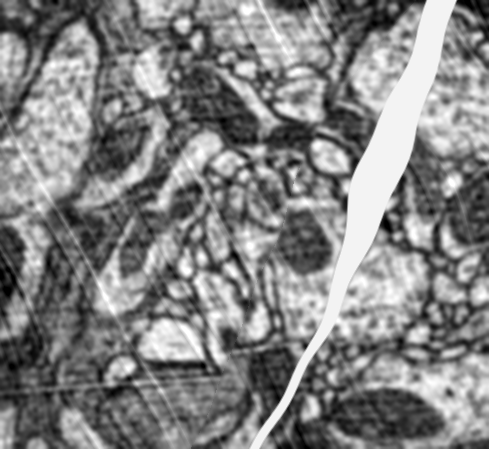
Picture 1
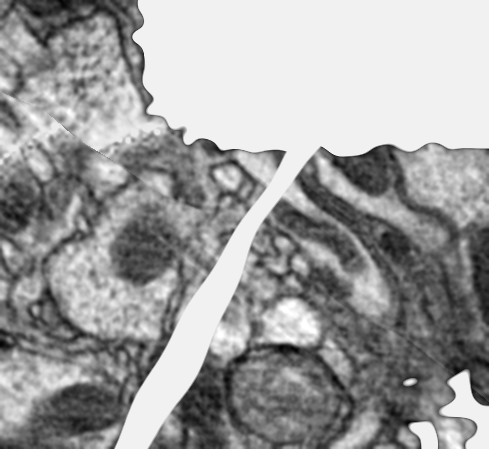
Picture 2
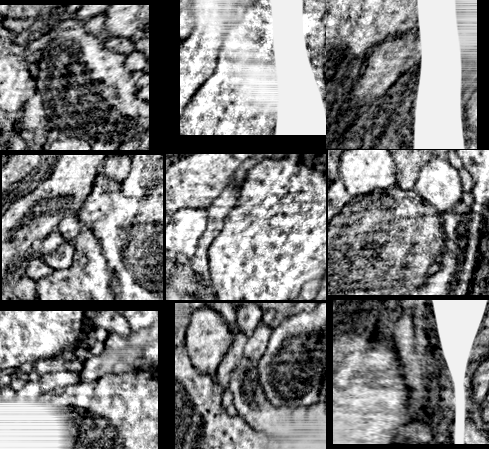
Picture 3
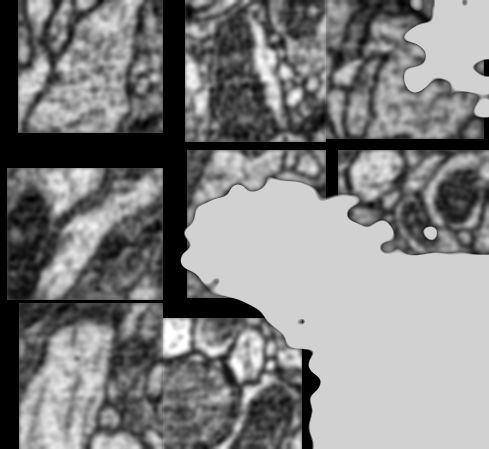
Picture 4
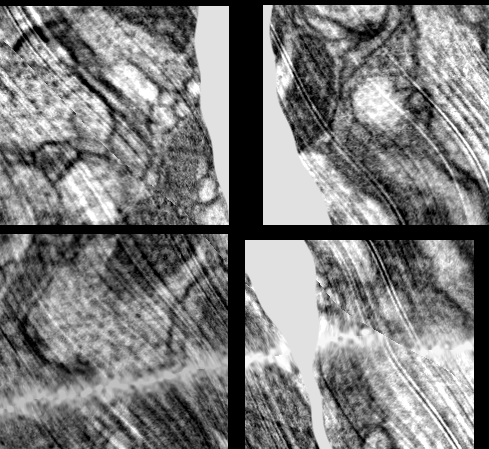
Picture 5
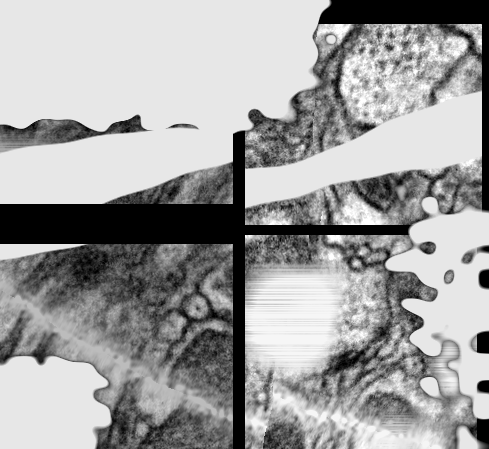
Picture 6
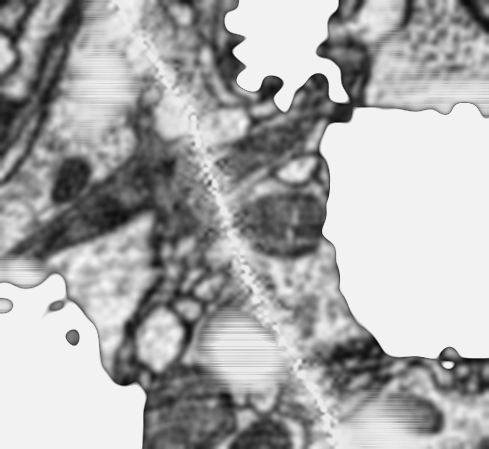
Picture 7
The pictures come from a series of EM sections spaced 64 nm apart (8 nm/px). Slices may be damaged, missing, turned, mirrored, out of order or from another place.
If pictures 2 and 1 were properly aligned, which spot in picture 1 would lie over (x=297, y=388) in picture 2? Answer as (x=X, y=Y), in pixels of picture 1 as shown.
(x=158, y=401)

